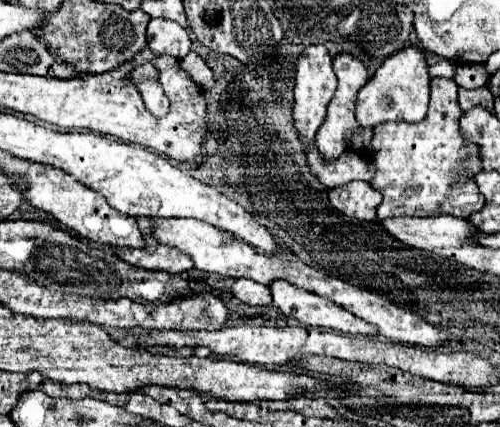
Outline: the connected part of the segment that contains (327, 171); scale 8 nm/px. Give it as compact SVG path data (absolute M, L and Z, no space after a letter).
M315 143L303 145L303 153L307 157L307 165L311 173L325 185L325 187L337 187L345 185L349 181L371 181L375 167L371 161L363 159L355 151L347 149L339 155L339 159L327 159Z

